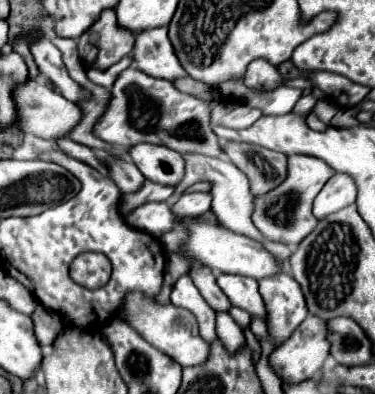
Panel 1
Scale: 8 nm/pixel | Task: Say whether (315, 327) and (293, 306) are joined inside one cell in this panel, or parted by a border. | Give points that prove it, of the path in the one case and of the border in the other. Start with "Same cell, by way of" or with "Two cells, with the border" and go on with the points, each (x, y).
Two cells, with the border (275, 346), (281, 346), (283, 341), (288, 340), (294, 333), (294, 330), (297, 330), (298, 326), (309, 315)

